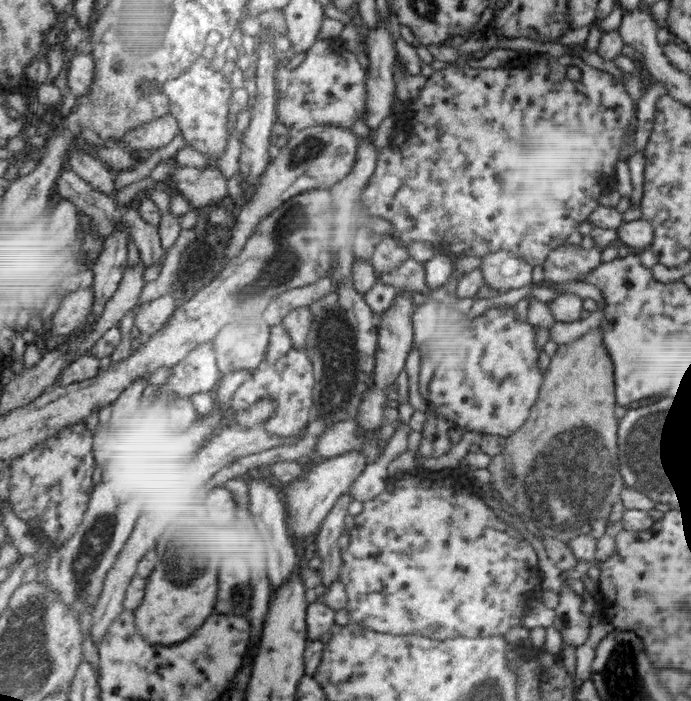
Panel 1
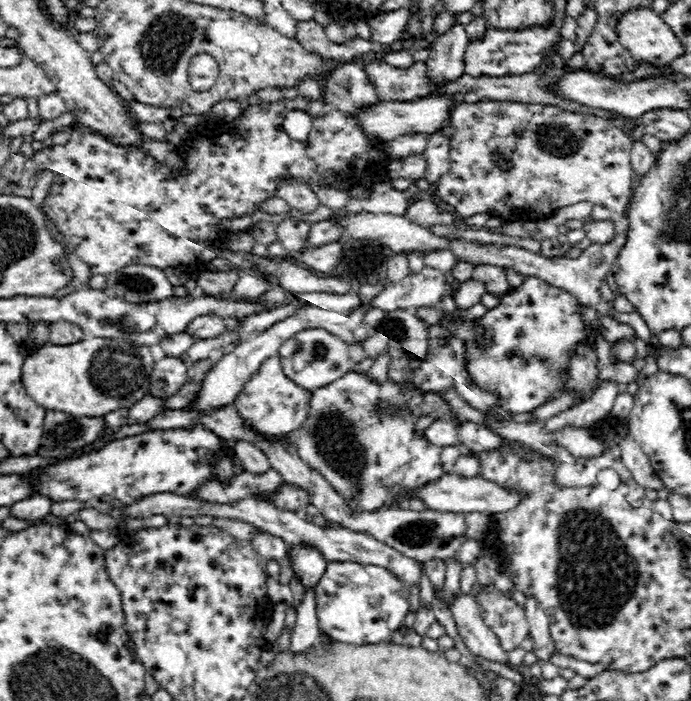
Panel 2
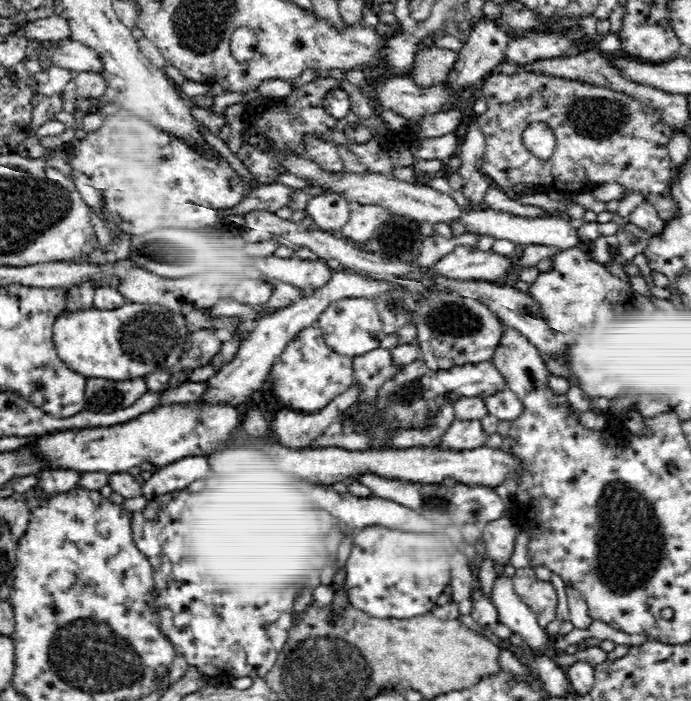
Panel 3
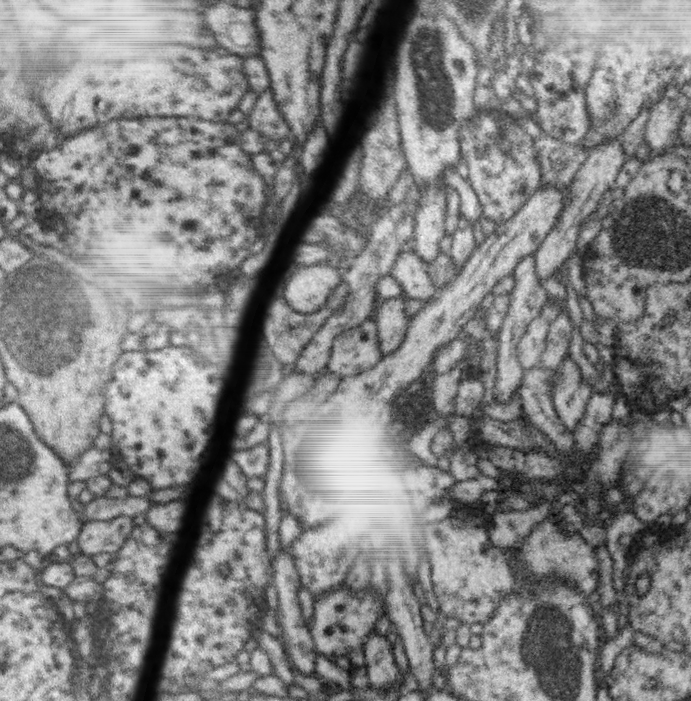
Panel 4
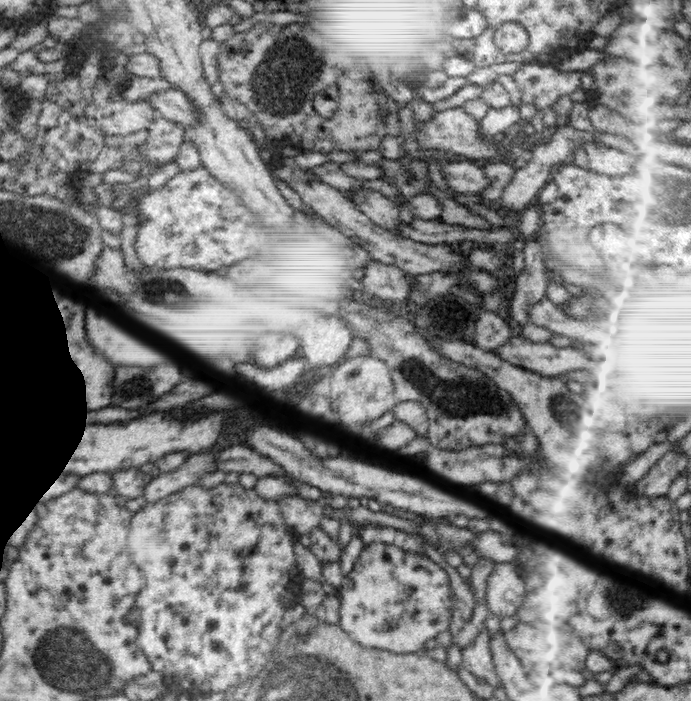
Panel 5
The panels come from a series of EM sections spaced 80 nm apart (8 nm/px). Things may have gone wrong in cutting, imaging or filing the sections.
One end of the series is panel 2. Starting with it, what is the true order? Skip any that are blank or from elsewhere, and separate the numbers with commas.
2, 3, 5, 1, 4

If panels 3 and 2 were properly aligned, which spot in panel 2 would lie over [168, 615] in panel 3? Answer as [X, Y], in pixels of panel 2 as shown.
[135, 647]

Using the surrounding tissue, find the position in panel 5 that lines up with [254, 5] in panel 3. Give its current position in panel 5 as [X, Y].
[340, 68]

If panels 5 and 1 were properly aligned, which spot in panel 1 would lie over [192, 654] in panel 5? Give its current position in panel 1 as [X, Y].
[502, 584]

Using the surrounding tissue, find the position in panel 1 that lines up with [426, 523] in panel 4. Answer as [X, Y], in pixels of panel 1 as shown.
[222, 156]

